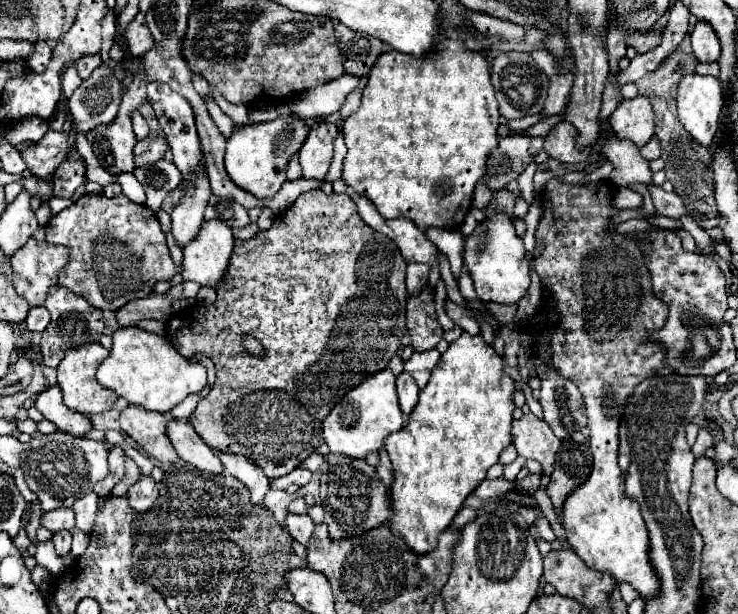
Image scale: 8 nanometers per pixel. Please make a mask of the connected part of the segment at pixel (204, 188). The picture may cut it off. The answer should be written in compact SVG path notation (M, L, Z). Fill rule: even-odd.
M198 174L194 178L194 184L188 188L186 196L180 200L180 204L172 210L172 234L176 240L176 246L184 248L186 242L192 242L198 236L198 230L204 222L204 208L210 198L210 184L206 174Z

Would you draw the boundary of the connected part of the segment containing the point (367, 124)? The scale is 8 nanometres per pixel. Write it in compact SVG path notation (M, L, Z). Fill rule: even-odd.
M446 38L426 58L388 50L370 70L360 108L344 122L348 154L342 180L368 198L384 218L410 218L424 232L428 228L458 230L472 206L474 186L486 172L490 152L498 148L498 102L490 82L488 62L462 42Z

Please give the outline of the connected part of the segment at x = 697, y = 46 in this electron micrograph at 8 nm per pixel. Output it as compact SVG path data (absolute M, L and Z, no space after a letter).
M698 20L696 26L692 28L692 50L700 62L718 60L722 46L720 46L718 34L714 34L714 28L710 26L710 22Z

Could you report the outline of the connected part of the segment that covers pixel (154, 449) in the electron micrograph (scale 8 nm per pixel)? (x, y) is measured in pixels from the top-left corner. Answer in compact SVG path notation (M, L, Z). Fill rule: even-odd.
M126 406L120 414L120 428L132 436L148 456L164 464L178 458L166 436L166 414L142 410L142 406Z

